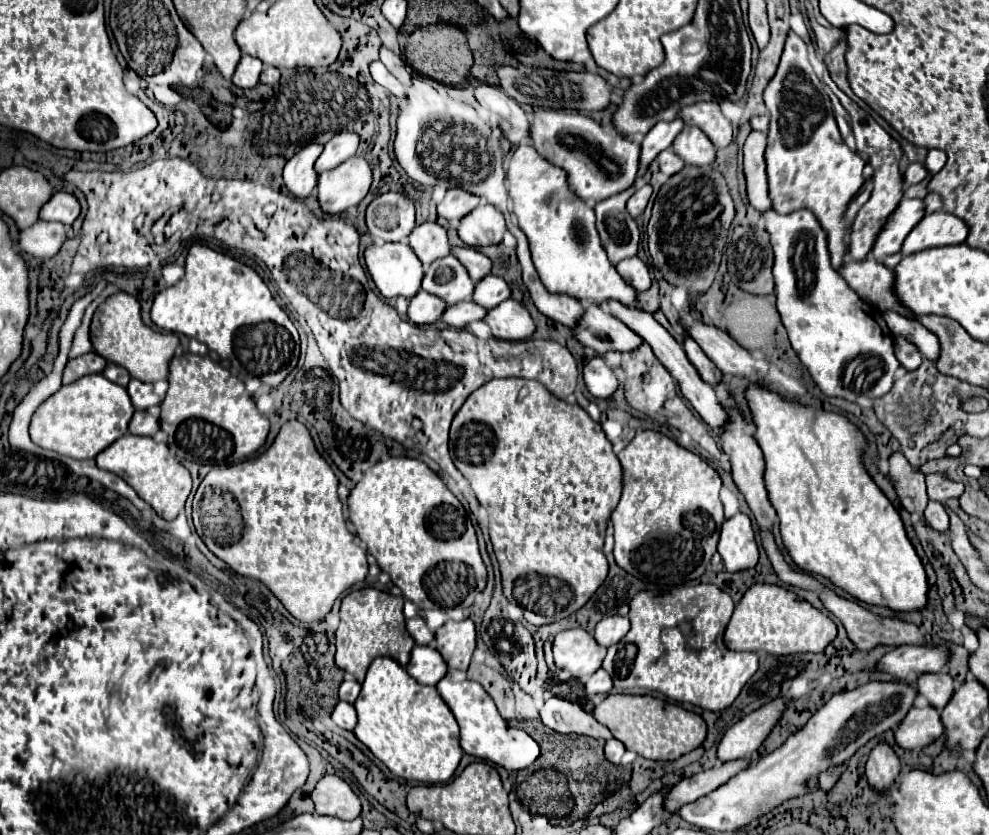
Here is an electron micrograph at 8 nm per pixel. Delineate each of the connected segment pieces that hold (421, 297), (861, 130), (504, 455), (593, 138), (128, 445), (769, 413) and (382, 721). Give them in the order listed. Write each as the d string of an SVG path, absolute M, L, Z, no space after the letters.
M419 291L415 297L409 299L407 317L411 323L417 323L417 325L431 325L441 317L443 309L445 309L445 303L439 297Z
M827 83L827 85L839 97L841 105L849 111L849 115L851 115L851 129L853 129L853 135L857 139L857 151L869 155L869 165L875 171L873 173L873 193L871 193L871 199L859 209L859 213L857 213L857 217L853 221L853 227L851 227L849 253L851 253L851 257L855 261L861 261L861 259L865 259L865 255L873 247L873 241L875 241L877 233L881 231L881 227L885 225L885 219L897 209L899 201L903 199L903 175L901 175L901 169L899 169L899 159L901 159L903 151L901 151L899 143L869 113L859 109L835 83Z
M515 377L493 379L493 381L485 383L483 387L479 387L471 397L467 397L463 407L455 415L453 425L451 425L451 437L449 437L449 453L451 453L455 467L463 473L465 479L471 481L475 497L489 513L489 537L493 543L495 557L499 561L501 575L503 575L505 597L509 601L513 599L523 609L525 619L533 625L549 625L549 623L561 621L561 619L573 615L575 611L579 611L607 577L609 565L607 565L607 559L603 553L603 541L605 541L607 521L621 497L621 463L619 463L617 455L611 451L611 443L609 443L607 435L603 433L601 425L597 421L593 421L587 415L587 411L581 409L577 403L569 405L567 401L557 399L537 381L525 381L525 379L515 379Z
M539 109L531 125L531 145L543 159L561 167L569 177L571 191L591 205L627 191L637 179L641 137L607 133L601 125L578 111Z
M125 435L123 439L117 439L111 447L97 455L97 465L127 481L139 493L139 497L147 501L157 511L157 515L161 515L167 521L179 515L191 493L189 471L171 457L169 447L165 443L157 443L151 437Z
M751 385L747 401L757 427L755 439L765 455L765 485L779 515L781 539L793 563L811 575L829 579L835 587L869 605L887 605L891 611L919 611L927 607L927 575L891 501L861 465L865 437L845 417L795 403L785 403L777 393Z
M377 657L355 701L359 723L355 737L395 775L421 783L447 783L463 755L459 725L435 687L417 683L395 659Z

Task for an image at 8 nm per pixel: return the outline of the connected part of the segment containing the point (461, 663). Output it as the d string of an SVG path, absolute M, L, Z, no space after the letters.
M463 619L459 623L449 621L441 629L437 629L435 647L451 669L467 671L471 663L471 655L475 651L475 639L477 635L471 619Z

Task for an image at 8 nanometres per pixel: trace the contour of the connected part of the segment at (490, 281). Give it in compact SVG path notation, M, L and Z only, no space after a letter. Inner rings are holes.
M487 275L487 279L481 279L479 283L475 283L475 295L471 295L473 303L479 303L481 307L495 307L501 301L505 301L509 297L509 287L507 283L497 277L497 275Z

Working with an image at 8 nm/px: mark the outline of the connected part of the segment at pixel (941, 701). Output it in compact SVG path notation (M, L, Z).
M929 673L919 677L919 693L939 711L951 701L951 695L955 693L955 683L951 675L947 673Z

